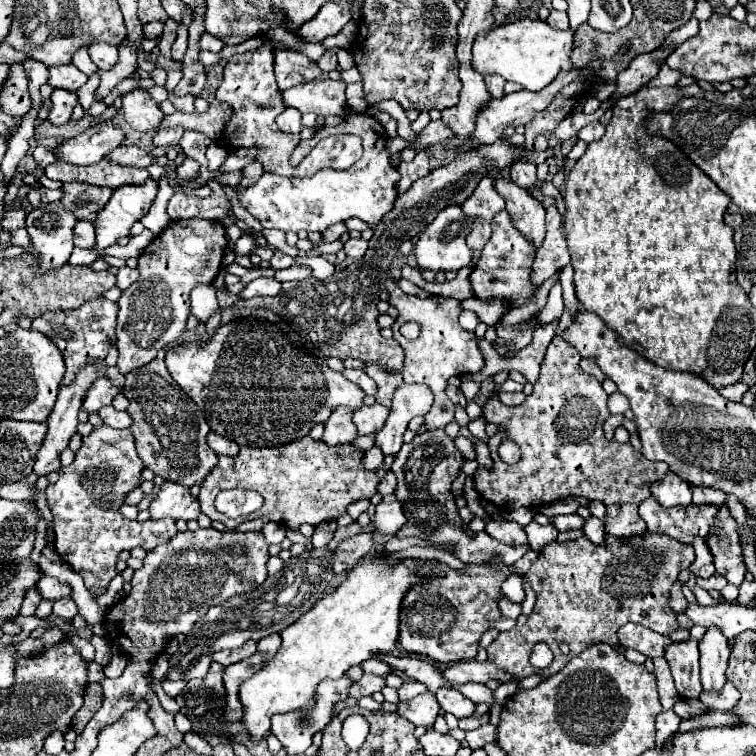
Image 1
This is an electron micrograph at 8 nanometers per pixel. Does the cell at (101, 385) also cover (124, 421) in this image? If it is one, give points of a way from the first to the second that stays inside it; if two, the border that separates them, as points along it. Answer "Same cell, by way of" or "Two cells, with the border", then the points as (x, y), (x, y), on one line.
Two cells, with the border (97, 413), (103, 406), (111, 405)

